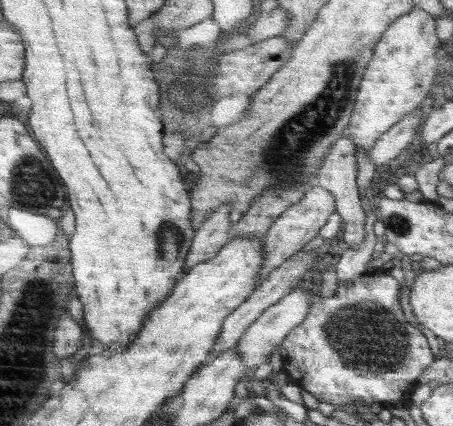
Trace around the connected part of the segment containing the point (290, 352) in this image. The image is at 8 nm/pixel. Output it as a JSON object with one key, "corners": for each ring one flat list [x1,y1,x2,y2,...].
{"corners":[[390,266,363,272,353,282,339,284,331,298,312,295,305,320,289,332,277,350,283,359,282,370,292,383,335,408,349,409,355,400,366,405,381,402,386,407,409,402,417,378,433,362,433,356,427,338,405,318,400,306,401,285,389,271]]}

